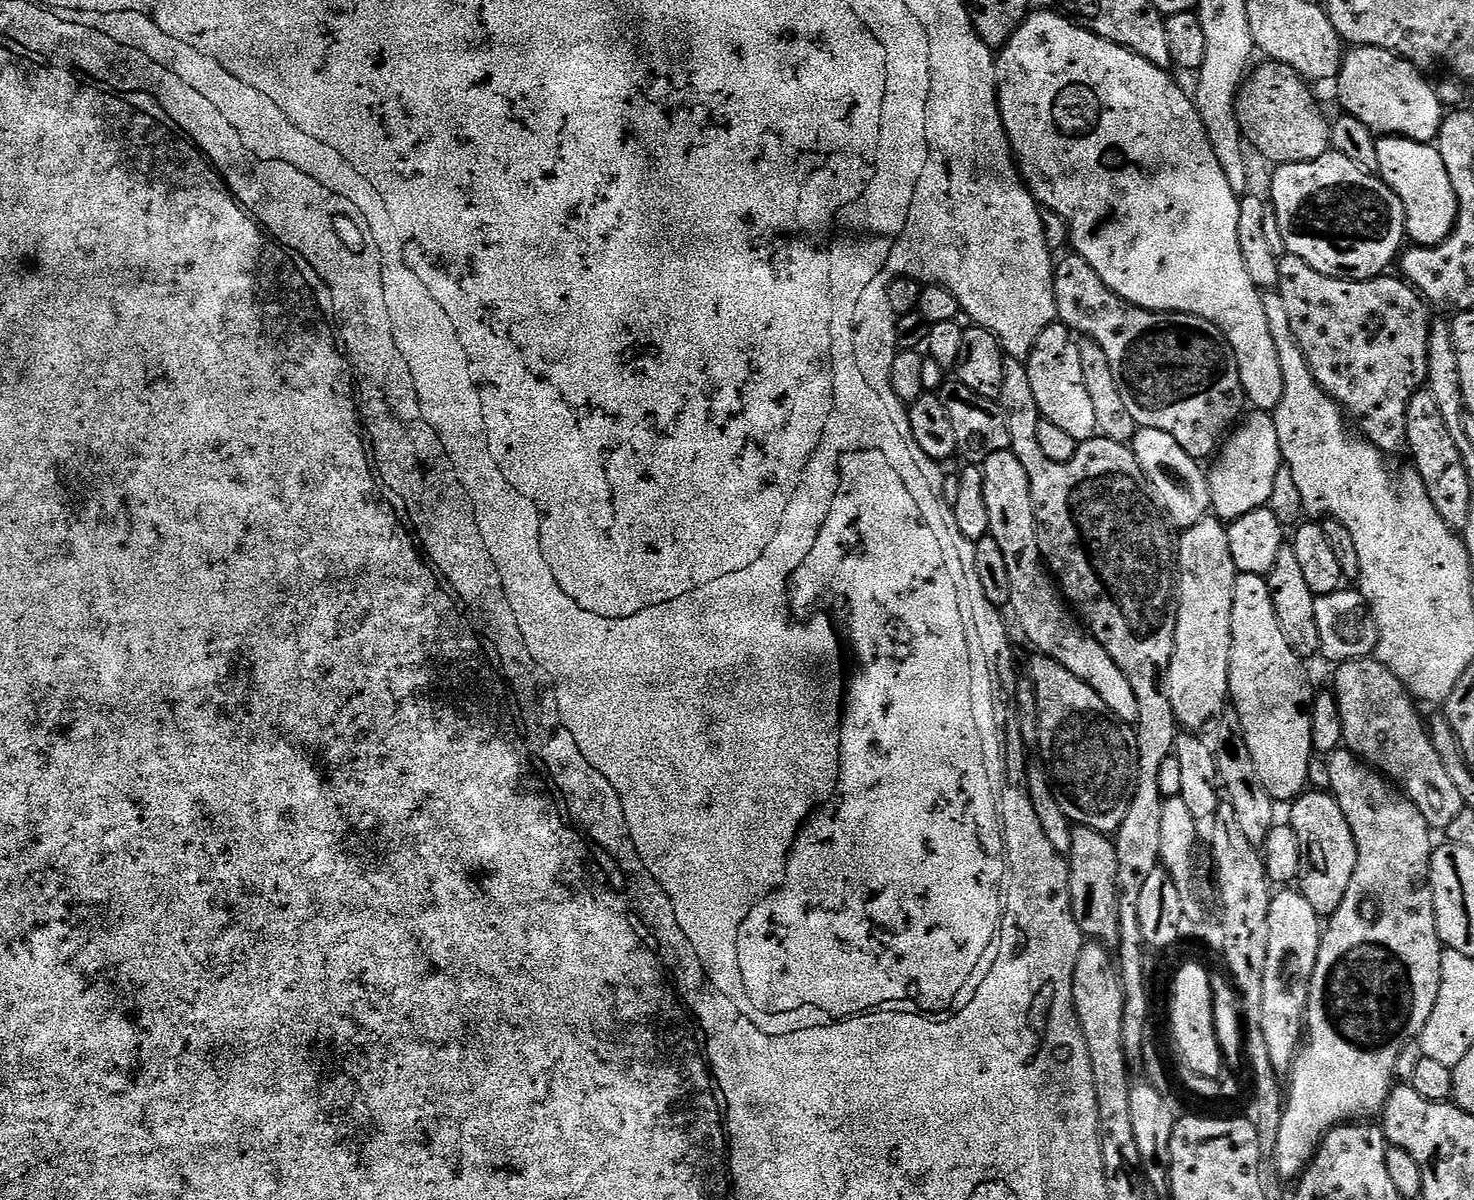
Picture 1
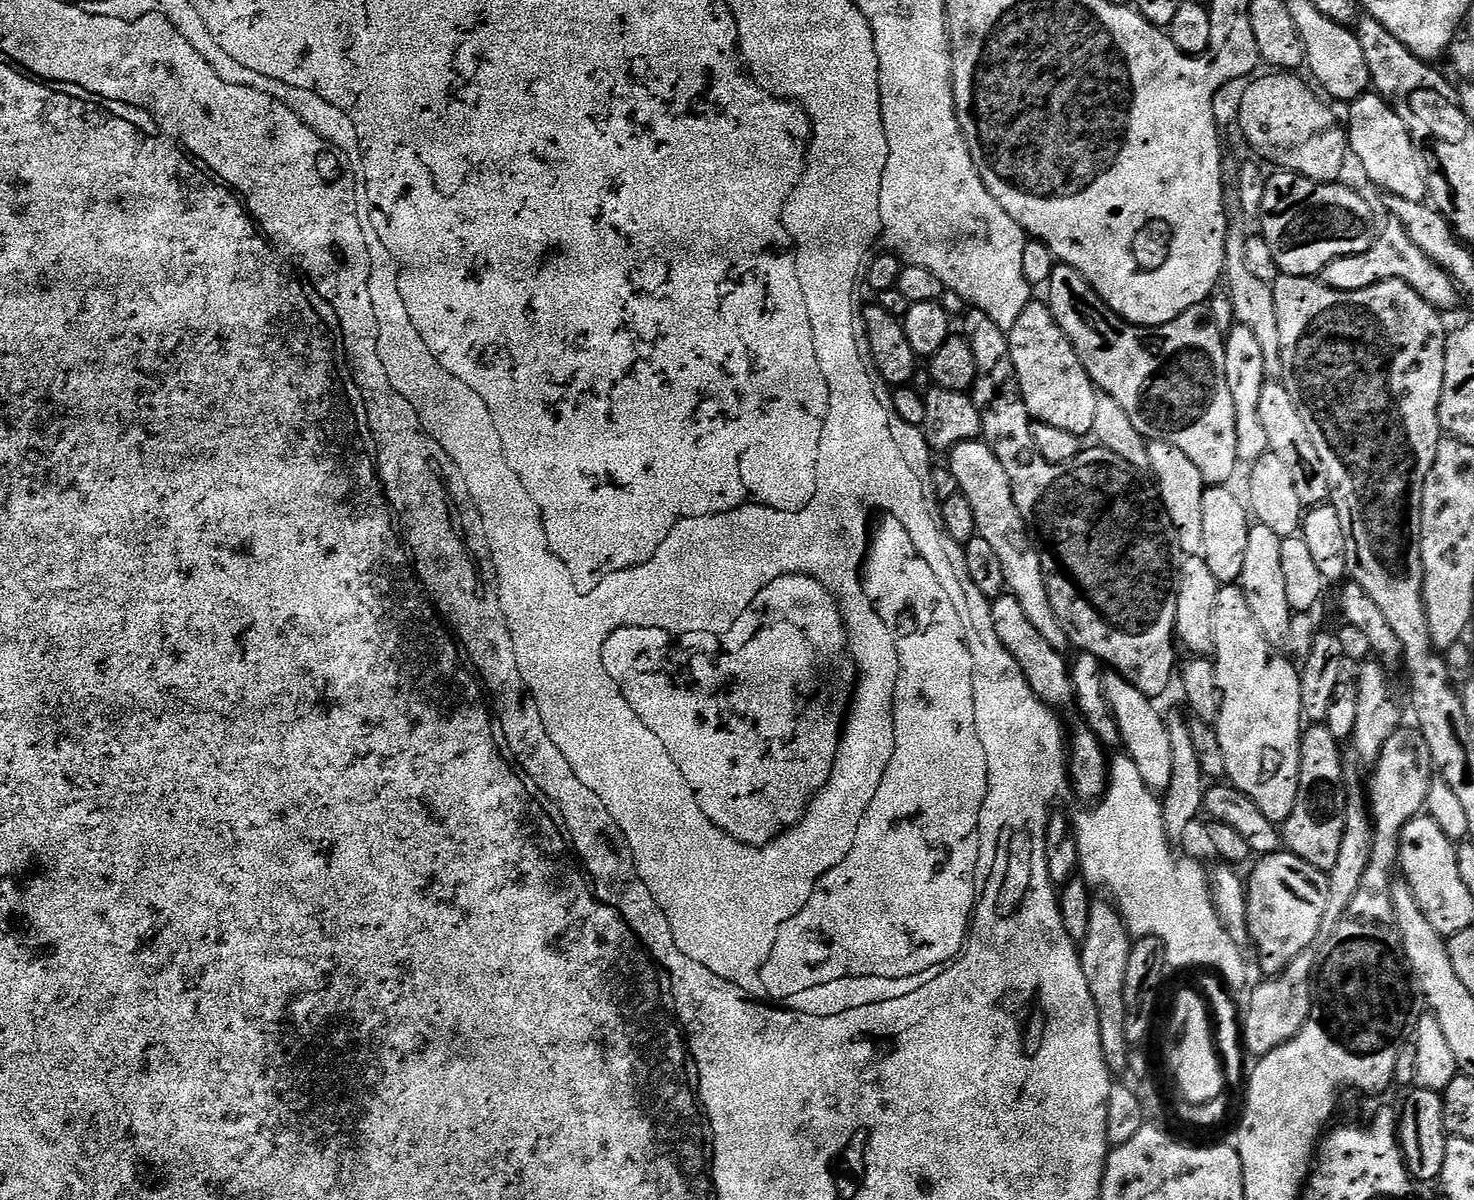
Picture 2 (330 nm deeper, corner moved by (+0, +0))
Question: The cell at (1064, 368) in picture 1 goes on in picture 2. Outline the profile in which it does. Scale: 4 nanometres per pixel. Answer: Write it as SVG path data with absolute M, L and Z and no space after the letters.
M1033 302L1022 310L1018 322L1007 329L1010 342L1010 358L1014 358L1014 370L1020 383L1020 397L1026 402L1026 410L1033 421L1046 426L1058 426L1058 430L1070 430L1070 434L1084 438L1091 433L1094 426L1094 413L1098 402L1098 389L1088 377L1088 371L1082 366L1070 338L1058 326L1054 314L1047 303Z

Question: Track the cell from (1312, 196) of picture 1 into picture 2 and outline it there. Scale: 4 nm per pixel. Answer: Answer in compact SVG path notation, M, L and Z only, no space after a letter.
M1283 170L1273 171L1268 177L1258 223L1259 231L1266 238L1270 251L1274 253L1274 262L1278 262L1281 273L1286 276L1319 277L1330 262L1343 256L1368 252L1374 239L1372 208L1354 189L1347 188L1344 182L1318 184L1296 172Z

